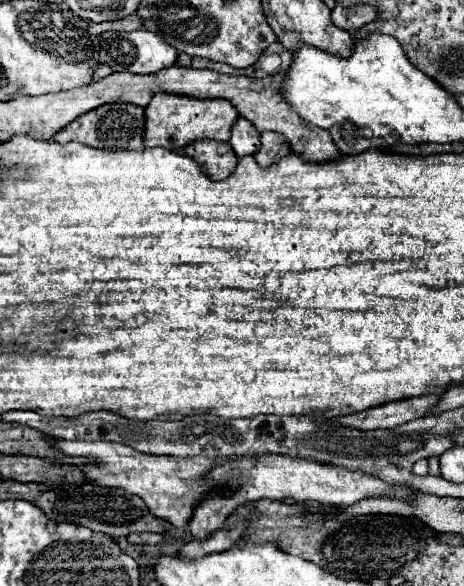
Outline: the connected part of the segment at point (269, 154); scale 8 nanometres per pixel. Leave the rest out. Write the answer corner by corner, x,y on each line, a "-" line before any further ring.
264,132
264,134
260,134
260,142
262,142
262,146
260,146
260,150
254,154
254,158
256,158
256,162
258,162
262,168
276,164
282,156
292,154
290,144
286,142
286,138
282,138
282,136
276,134
276,132

